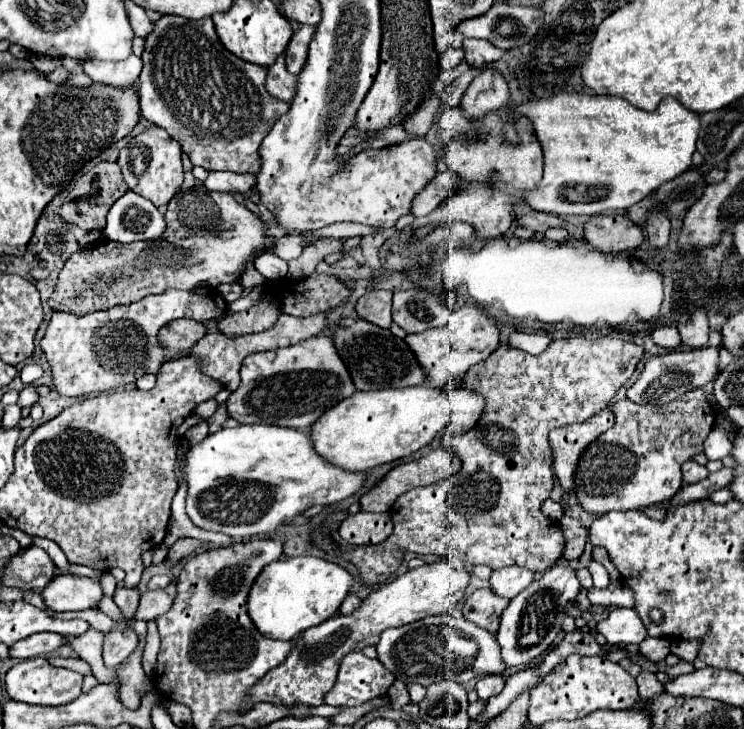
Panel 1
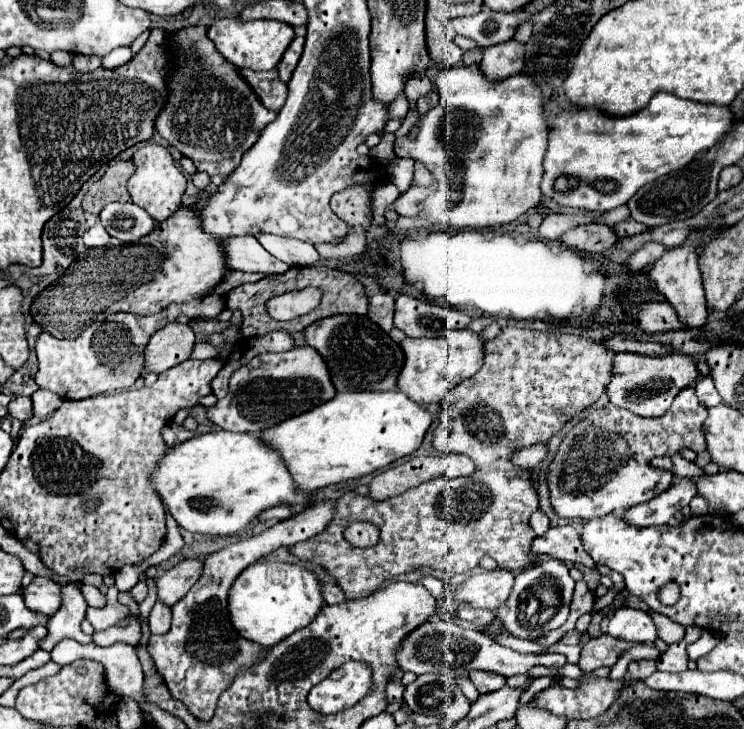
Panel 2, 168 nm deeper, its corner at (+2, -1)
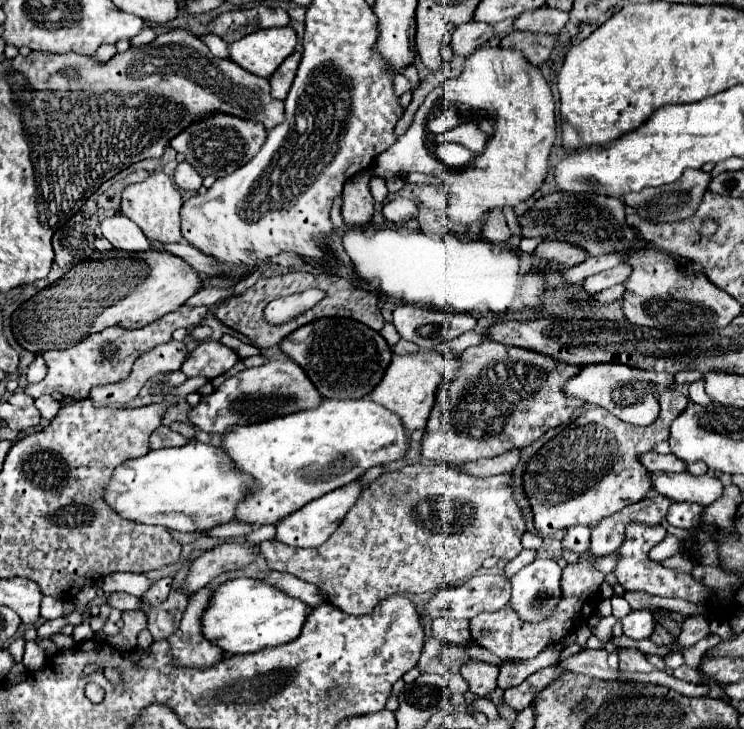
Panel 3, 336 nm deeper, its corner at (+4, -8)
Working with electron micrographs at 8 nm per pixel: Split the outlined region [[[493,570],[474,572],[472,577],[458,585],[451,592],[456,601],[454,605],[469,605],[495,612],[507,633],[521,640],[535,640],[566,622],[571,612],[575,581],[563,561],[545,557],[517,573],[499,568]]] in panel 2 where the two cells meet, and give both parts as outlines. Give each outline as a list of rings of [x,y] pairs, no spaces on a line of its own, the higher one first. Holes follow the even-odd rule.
[[[547,557],[538,559],[515,574],[511,593],[505,605],[497,609],[496,617],[502,620],[509,635],[521,640],[535,640],[566,622],[574,591],[575,581],[563,561]]]
[[[499,568],[493,570],[494,571],[486,570],[474,572],[472,577],[468,577],[462,585],[458,585],[458,587],[451,592],[451,596],[454,596],[454,601],[456,601],[454,605],[456,605],[456,607],[469,605],[473,608],[487,609],[495,613],[497,609],[505,605],[509,593],[511,593],[512,586],[514,586],[516,573]]]

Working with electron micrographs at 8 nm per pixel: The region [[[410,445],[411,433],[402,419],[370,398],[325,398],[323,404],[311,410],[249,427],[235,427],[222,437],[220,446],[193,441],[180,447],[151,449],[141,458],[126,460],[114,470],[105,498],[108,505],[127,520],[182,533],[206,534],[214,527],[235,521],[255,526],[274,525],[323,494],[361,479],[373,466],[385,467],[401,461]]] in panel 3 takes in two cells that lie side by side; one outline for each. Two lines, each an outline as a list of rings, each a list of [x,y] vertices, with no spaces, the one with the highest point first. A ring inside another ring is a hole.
[[[356,398],[356,399],[324,399],[323,404],[320,404],[317,408],[311,410],[305,410],[301,412],[296,412],[294,414],[289,414],[289,416],[282,416],[273,420],[265,420],[259,424],[251,424],[249,427],[235,427],[233,431],[230,431],[222,437],[221,448],[226,452],[226,455],[230,457],[233,461],[235,468],[239,468],[242,472],[249,473],[250,476],[257,480],[257,489],[254,491],[253,495],[249,495],[245,499],[245,503],[241,503],[237,508],[237,521],[253,524],[255,526],[262,526],[263,524],[276,524],[308,504],[308,502],[320,498],[323,494],[330,493],[332,490],[337,490],[354,482],[355,480],[361,479],[363,474],[370,470],[373,466],[386,466],[392,464],[393,462],[401,461],[406,455],[407,450],[410,449],[411,445],[411,433],[406,430],[405,425],[402,424],[402,419],[397,416],[396,413],[390,411],[388,408],[373,402],[370,398]]]
[[[193,441],[180,447],[166,447],[150,450],[138,459],[126,460],[114,470],[114,475],[106,487],[105,498],[108,505],[127,520],[142,524],[163,526],[168,530],[184,533],[206,534],[214,527],[237,521],[237,508],[257,489],[257,480],[249,473],[235,468],[233,461],[221,446]]]

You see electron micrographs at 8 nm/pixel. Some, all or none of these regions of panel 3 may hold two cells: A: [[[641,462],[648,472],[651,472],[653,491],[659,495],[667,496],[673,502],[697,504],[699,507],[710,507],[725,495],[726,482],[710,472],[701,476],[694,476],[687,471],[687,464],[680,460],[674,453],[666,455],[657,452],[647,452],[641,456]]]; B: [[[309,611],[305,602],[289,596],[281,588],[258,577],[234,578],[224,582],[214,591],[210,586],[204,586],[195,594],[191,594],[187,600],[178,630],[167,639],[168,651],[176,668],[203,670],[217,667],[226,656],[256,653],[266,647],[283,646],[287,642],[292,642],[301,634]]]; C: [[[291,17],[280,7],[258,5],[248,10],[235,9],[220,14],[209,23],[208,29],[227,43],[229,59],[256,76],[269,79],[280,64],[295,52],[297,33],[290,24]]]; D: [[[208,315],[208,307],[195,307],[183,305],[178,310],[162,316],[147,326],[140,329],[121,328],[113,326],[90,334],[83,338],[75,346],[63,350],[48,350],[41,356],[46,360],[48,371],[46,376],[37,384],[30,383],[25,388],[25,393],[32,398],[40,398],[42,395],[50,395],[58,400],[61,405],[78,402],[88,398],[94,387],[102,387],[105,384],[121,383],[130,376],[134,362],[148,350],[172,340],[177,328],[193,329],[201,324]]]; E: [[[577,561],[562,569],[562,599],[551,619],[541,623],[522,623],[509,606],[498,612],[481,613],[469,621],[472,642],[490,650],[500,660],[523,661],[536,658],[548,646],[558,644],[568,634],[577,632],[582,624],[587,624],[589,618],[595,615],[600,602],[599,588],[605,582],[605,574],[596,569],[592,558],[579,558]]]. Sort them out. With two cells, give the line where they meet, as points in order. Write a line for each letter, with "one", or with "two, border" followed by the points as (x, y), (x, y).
A: two, border (687, 471), (678, 473), (654, 471), (651, 473)
B: two, border (213, 591), (208, 608), (201, 617), (201, 627), (205, 636), (226, 655)
C: two, border (288, 25), (254, 30), (227, 43)
D: one
E: one

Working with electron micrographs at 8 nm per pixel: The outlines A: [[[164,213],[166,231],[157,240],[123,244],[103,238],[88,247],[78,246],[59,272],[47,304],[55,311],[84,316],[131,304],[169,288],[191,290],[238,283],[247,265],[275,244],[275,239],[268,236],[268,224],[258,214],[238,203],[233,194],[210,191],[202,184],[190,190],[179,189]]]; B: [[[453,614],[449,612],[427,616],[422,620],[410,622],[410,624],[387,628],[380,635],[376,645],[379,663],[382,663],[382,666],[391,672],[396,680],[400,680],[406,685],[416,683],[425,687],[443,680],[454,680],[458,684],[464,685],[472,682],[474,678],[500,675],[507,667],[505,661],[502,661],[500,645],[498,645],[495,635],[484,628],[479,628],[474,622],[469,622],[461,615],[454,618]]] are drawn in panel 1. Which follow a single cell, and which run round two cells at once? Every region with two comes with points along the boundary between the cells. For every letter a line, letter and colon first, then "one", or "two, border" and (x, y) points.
A: one
B: one

